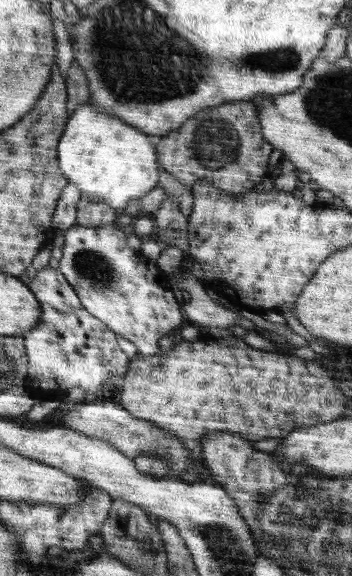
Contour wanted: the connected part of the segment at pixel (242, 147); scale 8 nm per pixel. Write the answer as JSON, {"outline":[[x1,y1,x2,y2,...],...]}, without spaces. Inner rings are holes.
{"outline":[[249,100,231,101,225,106,217,106,215,110,203,109,203,114,197,114,191,118,191,122,185,122,181,128,174,130,175,134,166,134,160,137,157,144,157,158,161,162,164,170,172,174,182,185,195,186,199,181,211,182,217,190,231,194,231,196,241,196,249,194,265,176,269,168,269,154,273,152,273,146,263,137,261,123,259,123,259,110,257,103]]}

